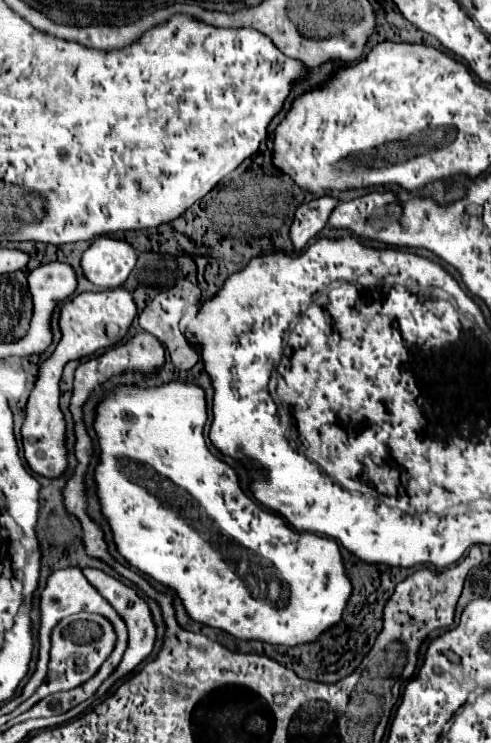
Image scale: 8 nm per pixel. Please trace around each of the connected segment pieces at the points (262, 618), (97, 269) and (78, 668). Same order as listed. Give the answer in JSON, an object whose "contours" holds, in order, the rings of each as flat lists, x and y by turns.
{"contours":[[[176,381,176,383,162,385,162,387,152,387,152,389,118,387,114,391,112,399,106,399,100,403,98,413,96,413,96,421,94,421,94,429,98,435,98,447,102,451,102,455,100,455,102,461,96,467,94,479,98,485,102,513,108,519,112,533,114,533,114,543,116,543,120,555,128,561,128,565,140,569,144,575,148,575,148,577,160,581,162,585,166,585,168,589,176,591,192,619,196,619,204,625,210,625,210,627,224,629,224,631,232,633,234,637,240,637,240,639,258,639,258,641,268,641,272,645,288,645,288,647,310,643,322,631,326,631,328,627,336,625,342,619,342,611,344,611,346,601,352,593,352,585,344,573,338,543,334,539,320,537,316,533,300,533,296,529,290,529,278,513,272,513,272,511,256,505,240,489,236,471,206,447,204,435,202,435,204,423,206,423,204,391,192,383]],[[98,237,82,255,84,275,100,289,122,285,136,265,136,249,128,241]],[[76,613,76,615,62,619,52,631,52,651,50,651,50,665,48,665,46,681,28,699,28,703,34,705,36,701,52,693,68,691,68,689,78,687,80,683,86,683,92,675,96,675,104,659,108,659,108,653,112,653,112,647,116,647,116,633,114,633,112,623,104,615]]]}

